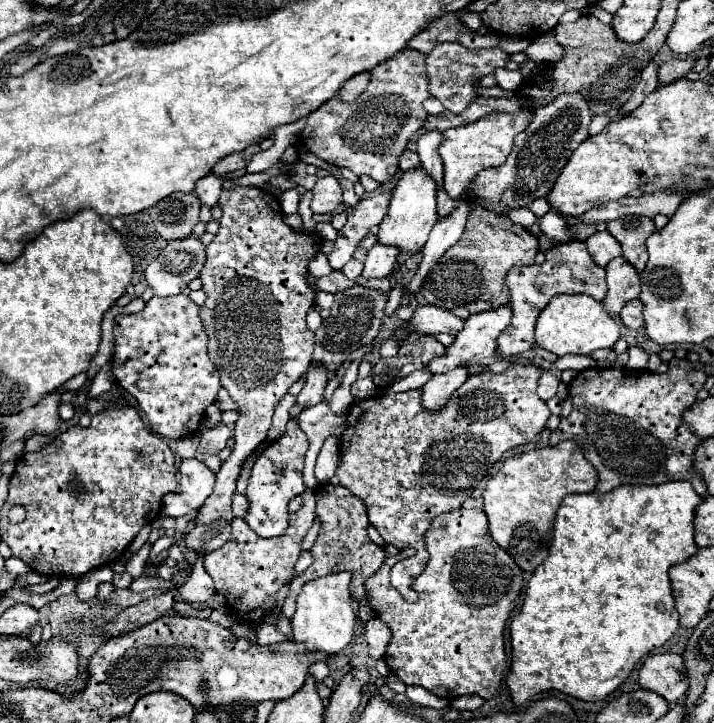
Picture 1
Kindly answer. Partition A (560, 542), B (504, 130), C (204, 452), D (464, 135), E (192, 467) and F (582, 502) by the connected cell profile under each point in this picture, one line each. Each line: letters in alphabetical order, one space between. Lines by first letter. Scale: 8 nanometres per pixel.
A F
B D
C
E

